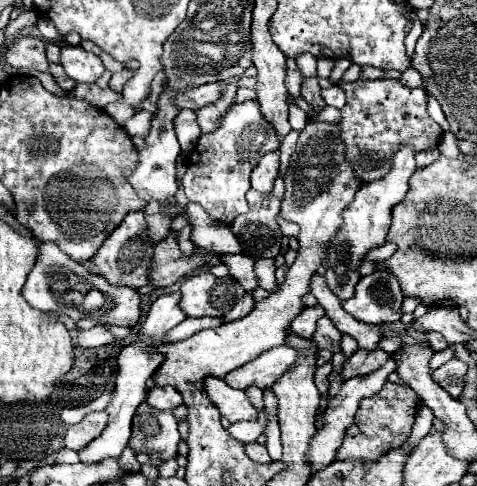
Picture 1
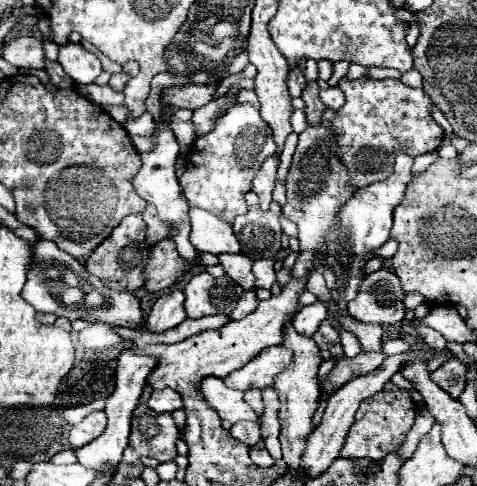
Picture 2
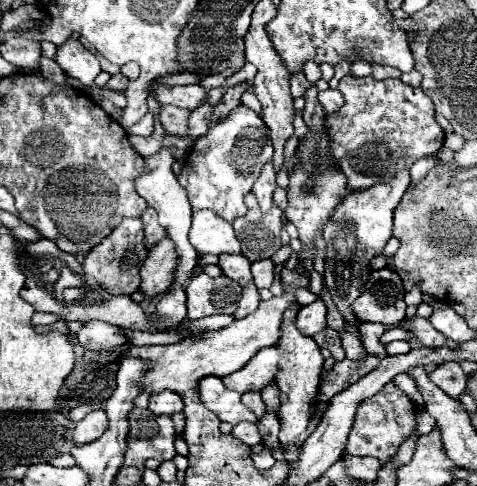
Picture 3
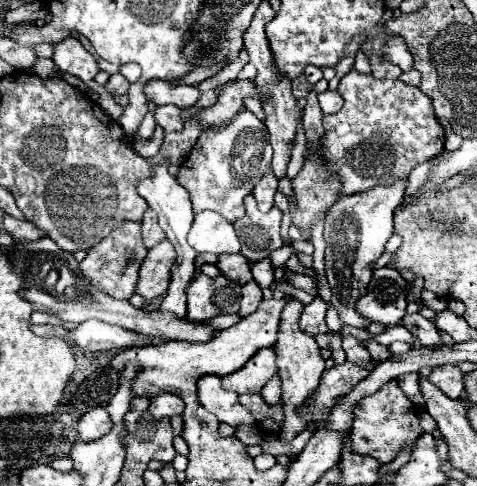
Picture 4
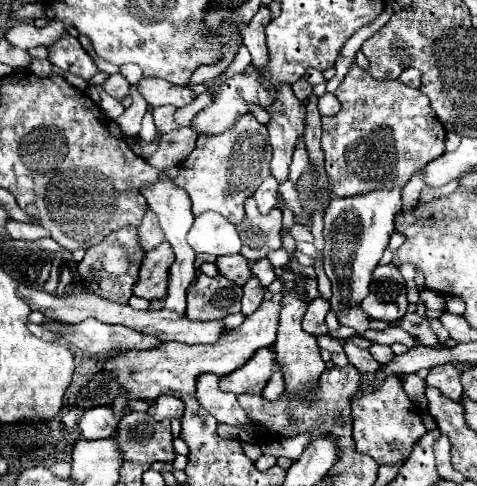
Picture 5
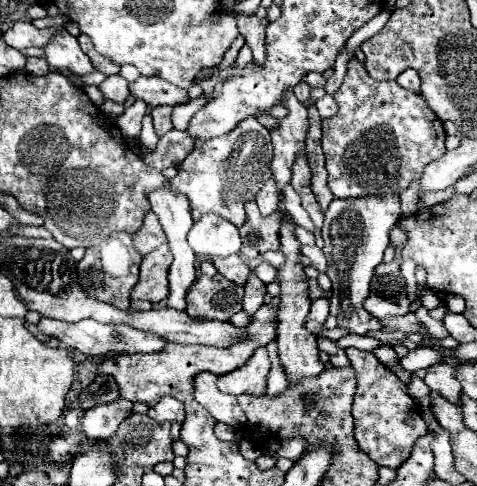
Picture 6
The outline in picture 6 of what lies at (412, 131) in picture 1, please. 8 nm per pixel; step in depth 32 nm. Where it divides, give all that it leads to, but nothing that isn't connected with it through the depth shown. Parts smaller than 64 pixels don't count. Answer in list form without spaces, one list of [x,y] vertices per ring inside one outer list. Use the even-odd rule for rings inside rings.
[[[354,56],[348,62],[348,72],[340,90],[334,94],[338,114],[322,120],[322,148],[326,154],[328,186],[336,198],[362,198],[362,196],[390,196],[406,190],[414,180],[420,180],[422,170],[432,160],[446,154],[446,132],[436,114],[426,106],[420,94],[412,94],[392,82],[372,80]]]

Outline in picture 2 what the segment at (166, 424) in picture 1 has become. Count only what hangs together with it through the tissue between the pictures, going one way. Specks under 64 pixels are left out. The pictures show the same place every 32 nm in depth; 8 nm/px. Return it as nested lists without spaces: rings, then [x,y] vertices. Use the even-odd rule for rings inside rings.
[[[138,406],[132,416],[128,446],[136,456],[148,456],[156,460],[176,458],[176,440],[180,432],[170,414],[154,414],[144,406]]]

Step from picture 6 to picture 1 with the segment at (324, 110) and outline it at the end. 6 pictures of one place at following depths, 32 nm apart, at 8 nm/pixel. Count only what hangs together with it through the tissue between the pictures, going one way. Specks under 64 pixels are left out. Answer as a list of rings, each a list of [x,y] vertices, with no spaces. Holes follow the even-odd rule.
[[[330,86],[330,88],[322,90],[320,94],[322,94],[326,106],[334,106],[334,108],[342,108],[344,106],[344,92],[342,92],[340,86]]]

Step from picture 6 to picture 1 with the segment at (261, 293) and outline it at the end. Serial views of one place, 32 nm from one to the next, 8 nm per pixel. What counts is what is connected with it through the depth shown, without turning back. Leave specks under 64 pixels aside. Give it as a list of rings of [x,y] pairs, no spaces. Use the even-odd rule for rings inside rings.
[[[246,292],[244,294],[244,298],[242,300],[238,300],[238,304],[224,316],[224,320],[226,322],[232,322],[232,320],[238,320],[238,318],[244,318],[244,316],[248,316],[250,312],[252,312],[252,308],[254,308],[254,298],[252,298],[252,294],[250,292]]]

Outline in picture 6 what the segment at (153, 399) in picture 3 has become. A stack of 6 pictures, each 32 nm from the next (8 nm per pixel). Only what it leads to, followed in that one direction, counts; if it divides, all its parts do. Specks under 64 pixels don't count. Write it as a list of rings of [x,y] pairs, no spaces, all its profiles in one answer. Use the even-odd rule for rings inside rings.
[[[166,396],[154,408],[148,410],[148,416],[152,420],[156,420],[156,424],[164,424],[164,422],[170,422],[170,424],[178,422],[178,424],[182,424],[186,412],[184,412],[184,404],[182,402]]]

